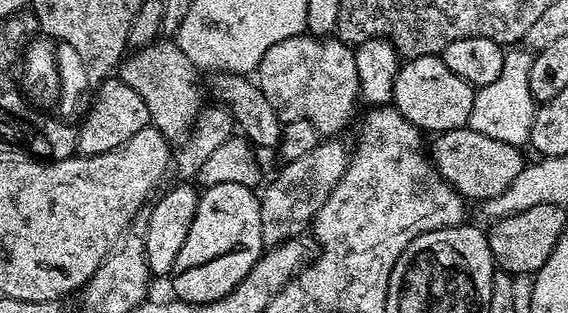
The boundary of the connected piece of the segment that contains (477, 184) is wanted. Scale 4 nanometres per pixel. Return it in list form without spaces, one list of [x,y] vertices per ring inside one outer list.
[[[467,126],[441,132],[430,144],[430,159],[440,177],[455,188],[465,201],[483,202],[502,194],[518,174],[522,174],[526,157],[515,144],[507,144],[498,138],[478,134],[478,130]]]

